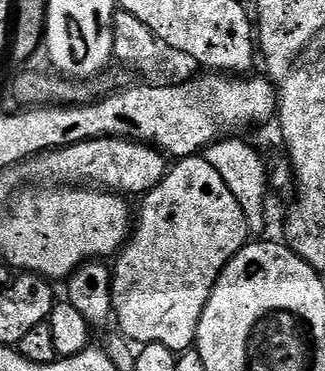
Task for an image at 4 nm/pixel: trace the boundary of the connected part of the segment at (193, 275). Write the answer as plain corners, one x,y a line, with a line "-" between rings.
201,155
188,156
179,159
175,164
178,165
175,168
173,165
167,171
166,177
151,192
141,197
140,204
142,204
142,209
139,212
137,209
136,223
133,225
126,243
122,245
116,259
113,261
110,289
112,290
112,302
114,303
112,316
113,319
118,319
118,324
122,327
120,332
123,337
126,337
126,339
138,346
143,344
159,344
160,346
168,346
168,350
172,350
175,354
181,354
195,347
198,339
198,323
204,314
204,306
208,302
208,298
212,294
220,274
226,269
232,257
241,248
246,247
252,233
248,222
244,218
244,210
240,210
240,202
236,202
236,198
232,198
232,190
228,190
228,186
224,186
224,178
220,178
220,174
216,174
216,170
212,170
212,166
205,158

